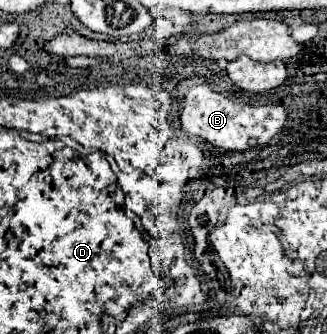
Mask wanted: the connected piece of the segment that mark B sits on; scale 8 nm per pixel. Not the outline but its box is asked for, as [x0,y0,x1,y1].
[181,84,287,152]

